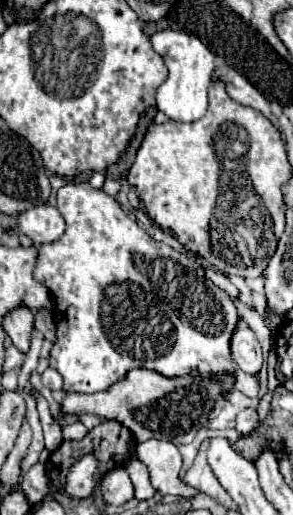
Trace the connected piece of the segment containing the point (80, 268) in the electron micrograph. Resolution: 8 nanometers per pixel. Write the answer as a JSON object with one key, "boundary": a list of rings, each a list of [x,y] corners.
{"boundary":[[[74,182],[74,184],[62,186],[58,190],[58,210],[62,212],[62,216],[66,220],[66,232],[60,240],[56,240],[52,244],[40,244],[38,246],[38,264],[36,264],[34,276],[54,296],[56,344],[50,352],[50,368],[60,372],[60,376],[64,378],[64,390],[66,392],[86,392],[86,394],[88,392],[100,392],[100,390],[106,390],[108,386],[112,386],[114,382],[118,382],[132,368],[150,368],[150,370],[156,370],[164,376],[170,376],[170,378],[186,376],[186,374],[200,374],[202,378],[220,376],[220,378],[224,378],[224,390],[228,392],[234,386],[234,374],[236,374],[236,362],[230,354],[230,336],[236,328],[238,312],[236,312],[236,306],[230,300],[230,296],[224,290],[220,290],[218,286],[214,286],[212,280],[206,278],[202,262],[196,256],[178,252],[172,246],[156,242],[154,238],[150,238],[142,228],[138,228],[138,224],[134,220],[128,218],[128,214],[120,208],[120,204],[112,196],[108,196],[102,190],[92,188],[88,182]]]}

